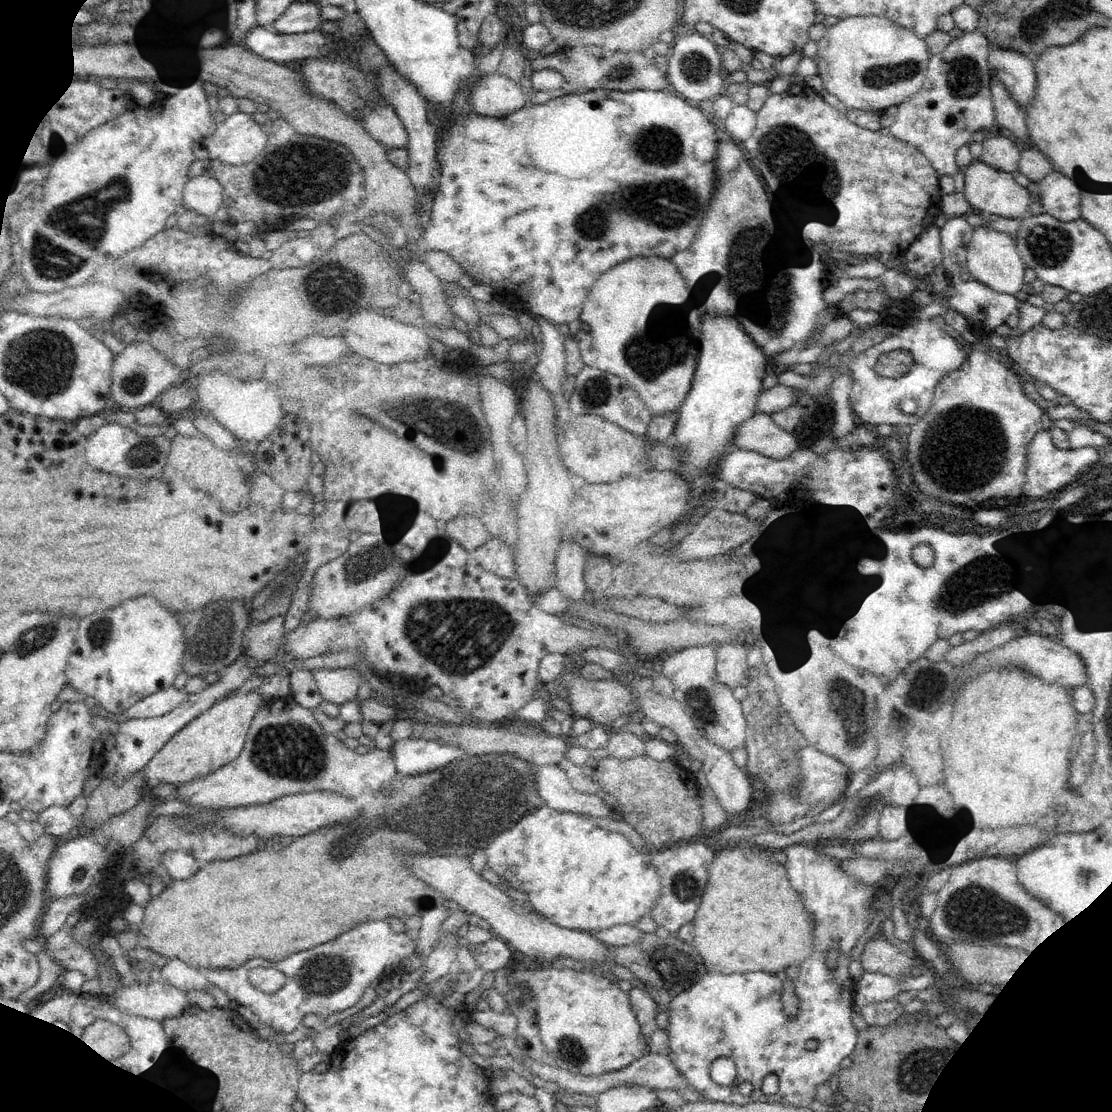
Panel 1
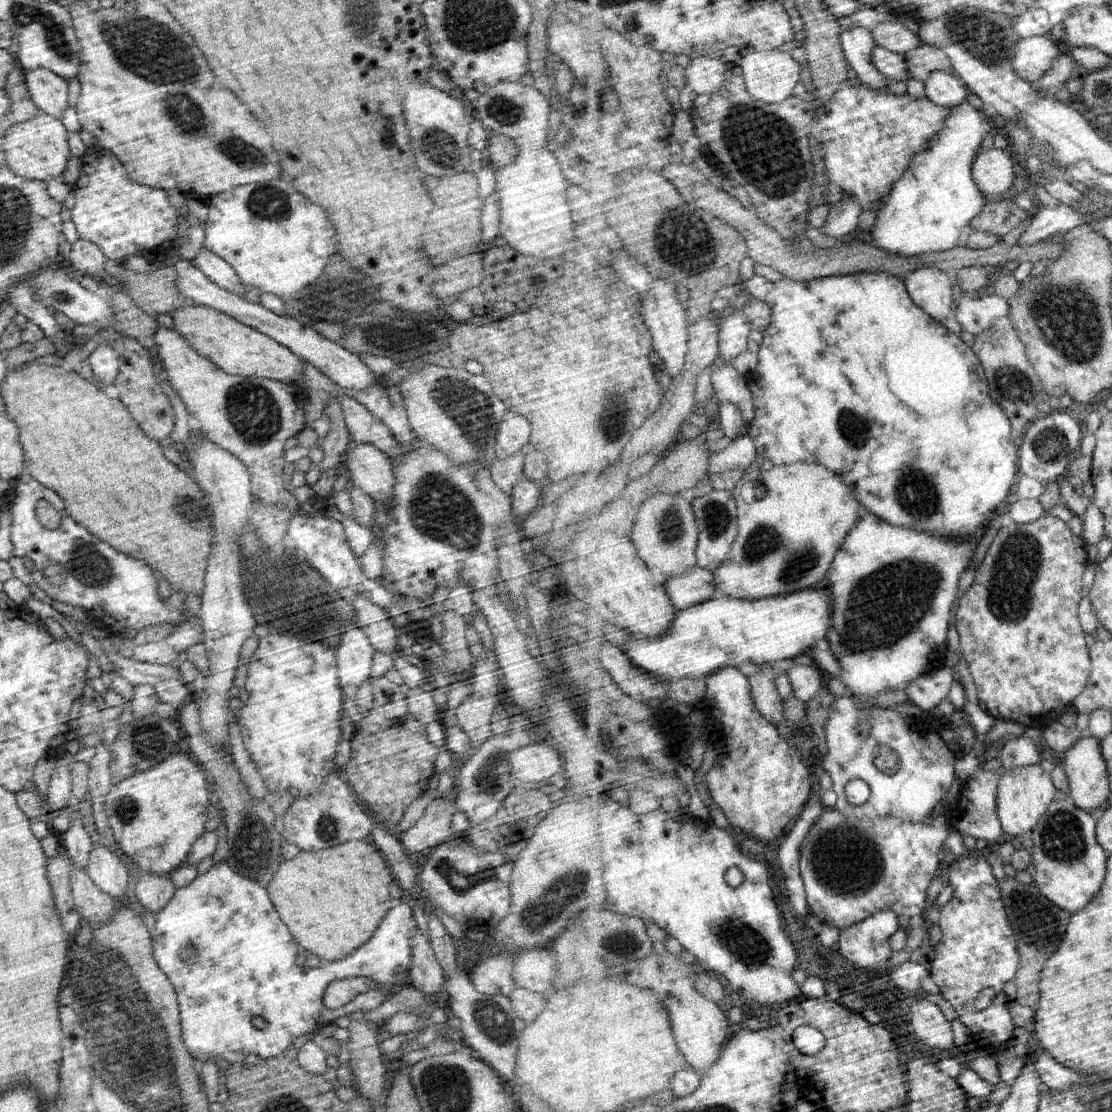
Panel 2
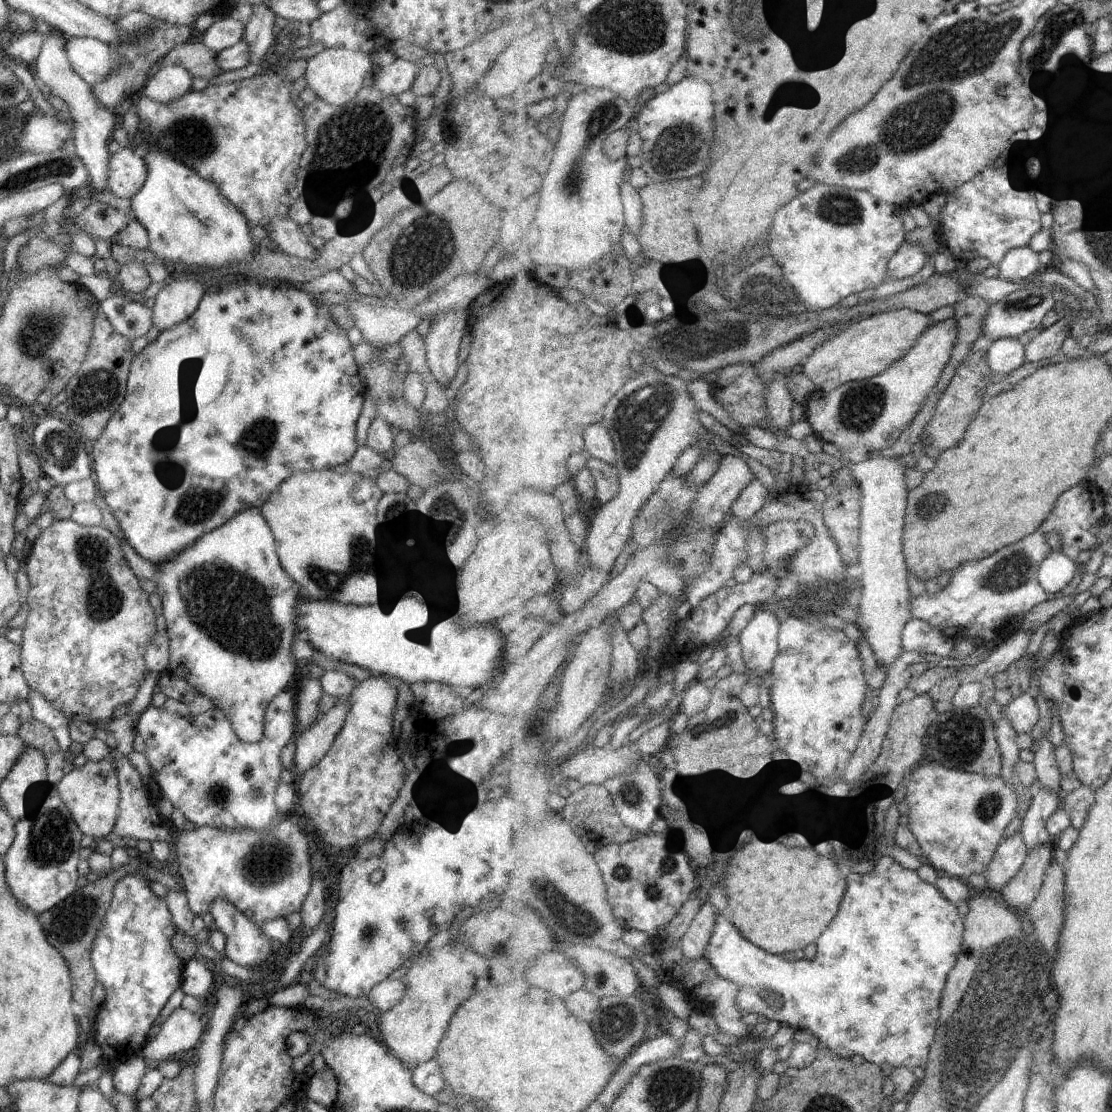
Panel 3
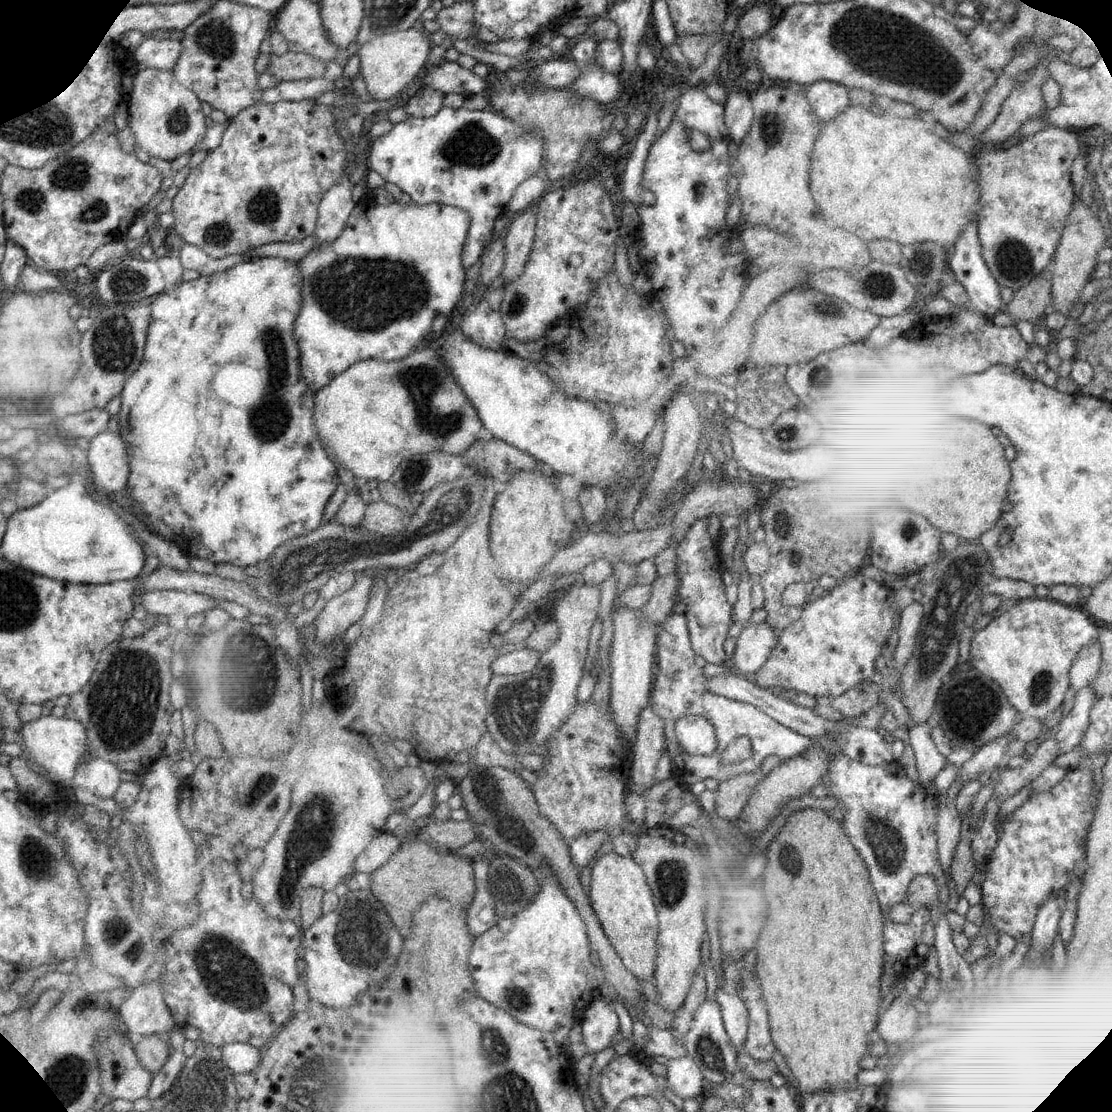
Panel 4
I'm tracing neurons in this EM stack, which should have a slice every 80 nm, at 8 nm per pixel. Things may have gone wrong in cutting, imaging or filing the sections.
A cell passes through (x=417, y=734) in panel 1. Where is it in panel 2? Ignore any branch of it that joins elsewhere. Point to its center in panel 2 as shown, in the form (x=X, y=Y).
(x=371, y=621)

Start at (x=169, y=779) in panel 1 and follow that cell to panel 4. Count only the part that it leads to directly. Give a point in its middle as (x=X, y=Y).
(x=621, y=895)

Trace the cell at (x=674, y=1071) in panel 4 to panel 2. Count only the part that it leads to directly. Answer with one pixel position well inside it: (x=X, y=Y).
(x=84, y=257)

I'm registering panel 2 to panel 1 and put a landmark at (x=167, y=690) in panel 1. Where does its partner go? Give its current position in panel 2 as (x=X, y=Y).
(x=250, y=282)

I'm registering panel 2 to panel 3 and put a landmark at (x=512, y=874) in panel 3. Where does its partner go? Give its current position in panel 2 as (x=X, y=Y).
(x=599, y=874)

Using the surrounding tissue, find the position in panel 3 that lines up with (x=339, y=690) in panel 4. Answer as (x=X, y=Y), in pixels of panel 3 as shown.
(x=495, y=309)

